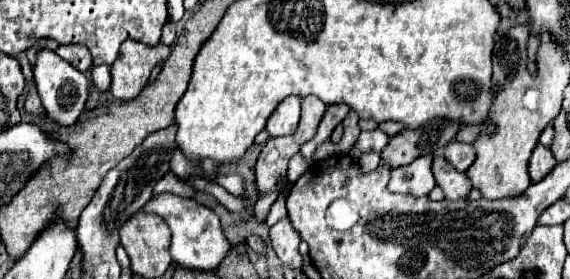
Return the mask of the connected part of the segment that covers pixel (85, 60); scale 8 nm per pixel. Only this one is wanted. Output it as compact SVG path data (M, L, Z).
M60 45L56 49L58 57L70 61L76 69L80 69L82 73L88 71L92 67L92 57L90 57L90 51L82 45Z

